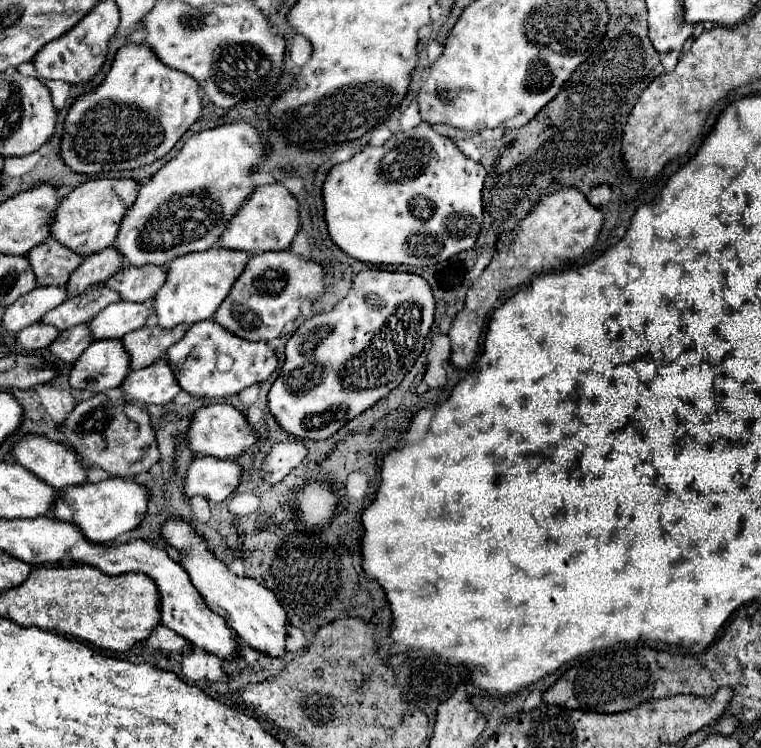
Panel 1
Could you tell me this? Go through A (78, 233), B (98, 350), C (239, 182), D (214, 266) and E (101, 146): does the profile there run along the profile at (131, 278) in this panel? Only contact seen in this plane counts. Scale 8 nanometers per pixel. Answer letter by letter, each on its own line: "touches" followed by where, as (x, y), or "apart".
A: apart
B: apart
C: touches (144, 265)
D: touches (161, 286)
E: apart

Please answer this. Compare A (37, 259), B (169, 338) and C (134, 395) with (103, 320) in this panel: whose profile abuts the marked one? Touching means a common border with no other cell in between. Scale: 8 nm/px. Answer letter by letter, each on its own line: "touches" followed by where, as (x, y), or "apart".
A: apart
B: touches (132, 330)
C: apart

